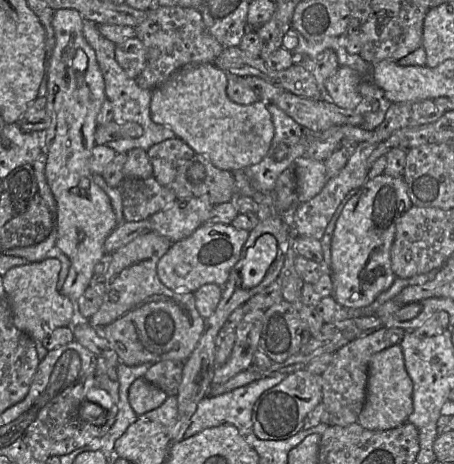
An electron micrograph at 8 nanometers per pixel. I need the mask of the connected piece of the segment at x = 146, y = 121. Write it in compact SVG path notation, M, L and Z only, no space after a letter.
M90 20L83 22L83 35L96 54L97 62L103 75L106 99L113 107L113 121L119 124L135 122L142 126L143 134L138 138L125 138L109 141L105 145L116 153L127 153L131 149L141 148L147 151L153 145L167 139L176 138L175 133L167 126L156 124L151 119L150 102L152 91L138 86L135 79L130 78L115 59L116 44L105 38L98 30L98 24Z

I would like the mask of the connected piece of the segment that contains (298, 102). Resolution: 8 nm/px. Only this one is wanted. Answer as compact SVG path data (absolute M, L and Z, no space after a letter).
M282 92L273 99L272 104L312 133L318 133L334 126L361 127L363 124L363 116L358 108L343 109L329 99L312 100Z

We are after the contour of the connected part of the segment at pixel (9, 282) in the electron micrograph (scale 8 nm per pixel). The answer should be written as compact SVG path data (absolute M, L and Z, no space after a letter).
M48 258L12 267L2 276L13 323L33 341L41 341L56 328L68 326L76 320L76 304L57 288L60 269L58 259Z

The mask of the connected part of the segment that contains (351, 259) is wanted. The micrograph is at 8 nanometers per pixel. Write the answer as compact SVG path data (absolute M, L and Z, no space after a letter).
M385 174L367 180L346 203L334 229L331 241L332 296L343 307L359 309L366 307L393 284L396 276L391 269L390 251L399 217L412 207L407 185L403 179Z

